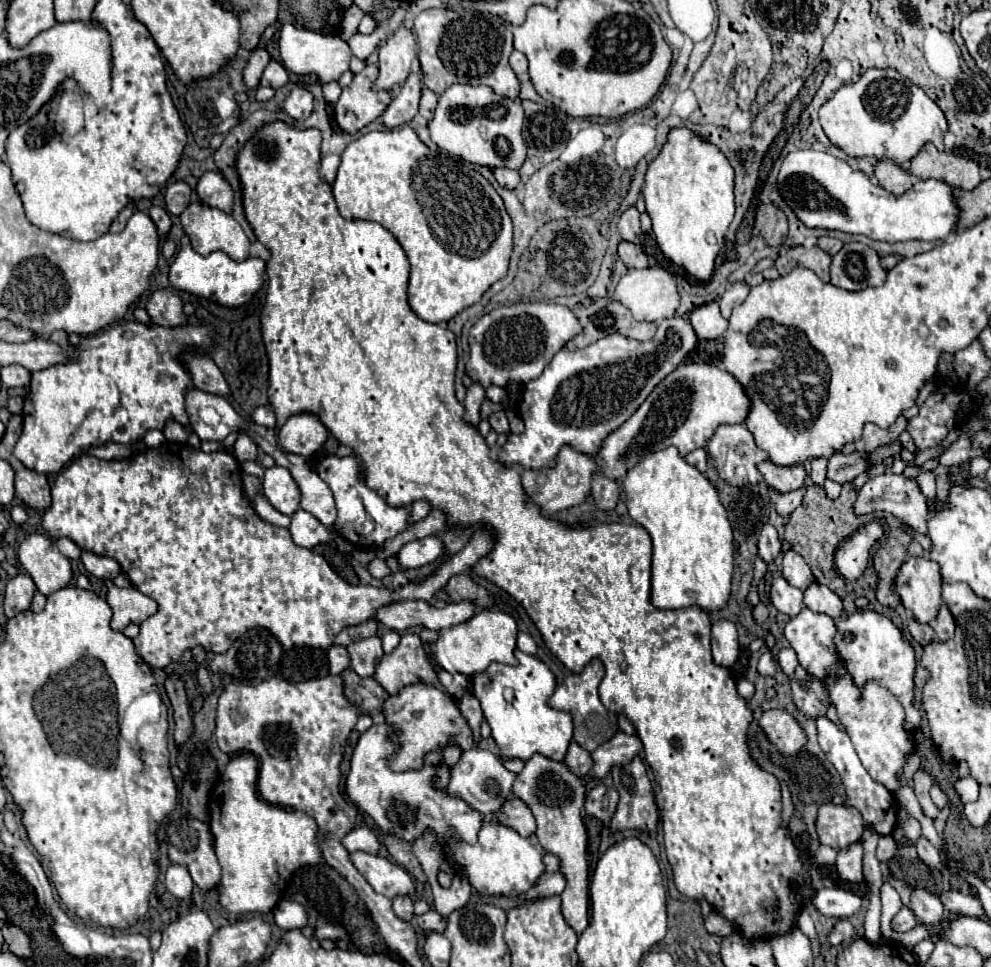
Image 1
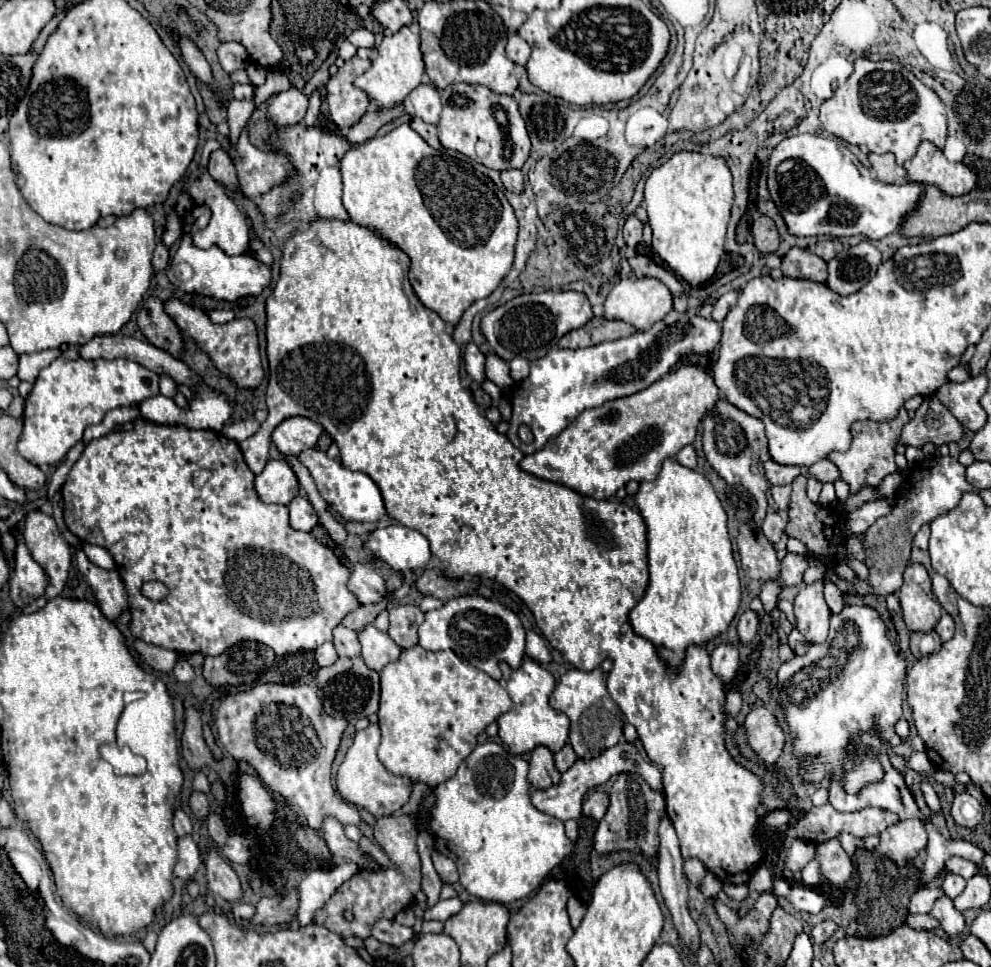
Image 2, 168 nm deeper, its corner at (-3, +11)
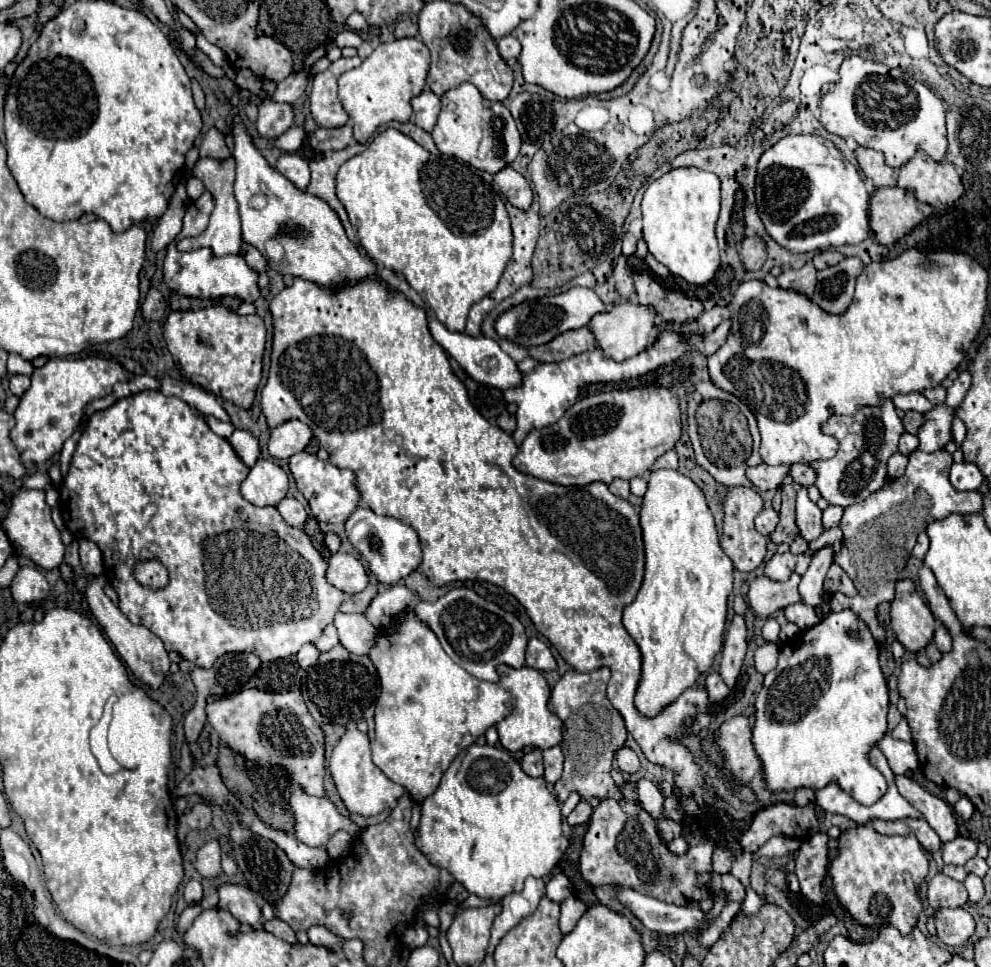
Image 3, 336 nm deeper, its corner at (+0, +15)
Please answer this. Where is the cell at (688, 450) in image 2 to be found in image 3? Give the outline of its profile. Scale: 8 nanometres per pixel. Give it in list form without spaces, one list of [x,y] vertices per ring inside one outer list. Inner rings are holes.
[[[669,450],[669,452],[665,452],[655,464],[653,464],[653,468],[651,470],[657,470],[657,468],[679,468],[679,456],[677,456],[677,452],[675,450]]]

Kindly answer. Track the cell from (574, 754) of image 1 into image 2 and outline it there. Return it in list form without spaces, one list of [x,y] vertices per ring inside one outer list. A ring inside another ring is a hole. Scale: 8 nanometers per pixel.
[[[566,744],[560,752],[554,754],[554,764],[556,764],[556,770],[558,770],[560,774],[566,772],[574,762],[576,762],[576,754],[574,754],[574,750],[572,750],[570,744]]]

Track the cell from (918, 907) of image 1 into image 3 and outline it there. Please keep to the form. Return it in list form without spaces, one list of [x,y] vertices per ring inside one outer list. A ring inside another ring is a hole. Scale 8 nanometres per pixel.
[[[937,908],[935,926],[937,926],[937,936],[947,946],[965,944],[975,932],[973,916],[965,908]]]

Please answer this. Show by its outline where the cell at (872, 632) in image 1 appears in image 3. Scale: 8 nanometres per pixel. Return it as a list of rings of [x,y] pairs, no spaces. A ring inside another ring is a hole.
[[[851,610],[831,612],[813,628],[801,632],[779,652],[779,664],[765,676],[765,684],[755,702],[753,744],[763,762],[765,782],[775,792],[797,788],[821,790],[837,782],[851,798],[873,804],[887,790],[883,774],[869,762],[871,748],[887,734],[889,688],[877,660],[877,642],[869,626]]]

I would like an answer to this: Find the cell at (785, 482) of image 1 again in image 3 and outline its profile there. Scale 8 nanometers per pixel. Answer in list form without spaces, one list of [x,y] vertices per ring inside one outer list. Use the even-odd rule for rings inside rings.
[[[759,464],[755,468],[747,468],[747,478],[759,490],[775,490],[775,488],[781,486],[781,482],[787,476],[787,472],[789,472],[787,464],[779,464],[779,466]]]

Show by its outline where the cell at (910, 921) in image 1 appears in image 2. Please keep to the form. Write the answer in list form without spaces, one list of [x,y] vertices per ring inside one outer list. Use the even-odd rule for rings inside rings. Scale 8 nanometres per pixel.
[[[922,888],[918,890],[908,904],[908,912],[912,914],[928,914],[934,906],[934,902],[938,900],[938,896],[944,896],[942,888]]]

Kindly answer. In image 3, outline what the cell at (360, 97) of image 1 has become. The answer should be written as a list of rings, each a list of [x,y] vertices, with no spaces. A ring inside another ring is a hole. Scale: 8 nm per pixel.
[[[359,56],[339,58],[337,62],[331,62],[331,66],[325,72],[319,72],[313,78],[309,100],[311,100],[311,114],[319,126],[339,128],[339,126],[347,124],[349,114],[345,112],[345,108],[337,96],[337,80],[343,72],[357,68],[359,64],[361,64]]]

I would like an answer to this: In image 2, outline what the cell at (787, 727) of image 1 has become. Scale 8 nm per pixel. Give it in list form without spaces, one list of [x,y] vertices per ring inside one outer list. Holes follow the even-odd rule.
[[[754,708],[744,720],[748,746],[760,756],[762,762],[774,764],[784,748],[784,732],[768,708]]]

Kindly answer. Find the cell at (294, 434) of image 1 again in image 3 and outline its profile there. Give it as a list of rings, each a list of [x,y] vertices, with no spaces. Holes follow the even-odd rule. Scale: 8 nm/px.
[[[287,420],[271,430],[269,436],[269,454],[273,458],[291,458],[295,452],[305,450],[313,430],[301,420]]]

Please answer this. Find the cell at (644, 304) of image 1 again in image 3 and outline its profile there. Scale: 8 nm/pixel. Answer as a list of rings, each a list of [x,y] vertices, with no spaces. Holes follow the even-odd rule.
[[[619,300],[613,304],[611,310],[595,314],[589,322],[591,330],[595,332],[597,346],[611,356],[613,360],[627,360],[635,354],[639,354],[647,344],[653,340],[655,334],[655,308],[653,306],[643,306],[643,304],[633,304],[629,300]]]

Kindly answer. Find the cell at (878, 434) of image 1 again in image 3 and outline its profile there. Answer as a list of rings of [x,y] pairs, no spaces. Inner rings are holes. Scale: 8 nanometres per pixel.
[[[891,400],[879,408],[859,408],[855,416],[831,416],[823,424],[823,432],[839,440],[839,450],[829,460],[817,460],[811,466],[817,470],[815,486],[821,496],[835,506],[851,506],[863,502],[869,494],[877,492],[887,478],[887,460],[897,452],[899,436],[905,432],[903,420],[897,416],[897,410]],[[869,454],[869,458],[863,458]]]

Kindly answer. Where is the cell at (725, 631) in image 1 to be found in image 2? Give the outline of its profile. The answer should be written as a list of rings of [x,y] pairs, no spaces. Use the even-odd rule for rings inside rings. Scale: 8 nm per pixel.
[[[732,644],[716,646],[710,654],[710,668],[724,684],[728,684],[738,672],[738,648]]]

